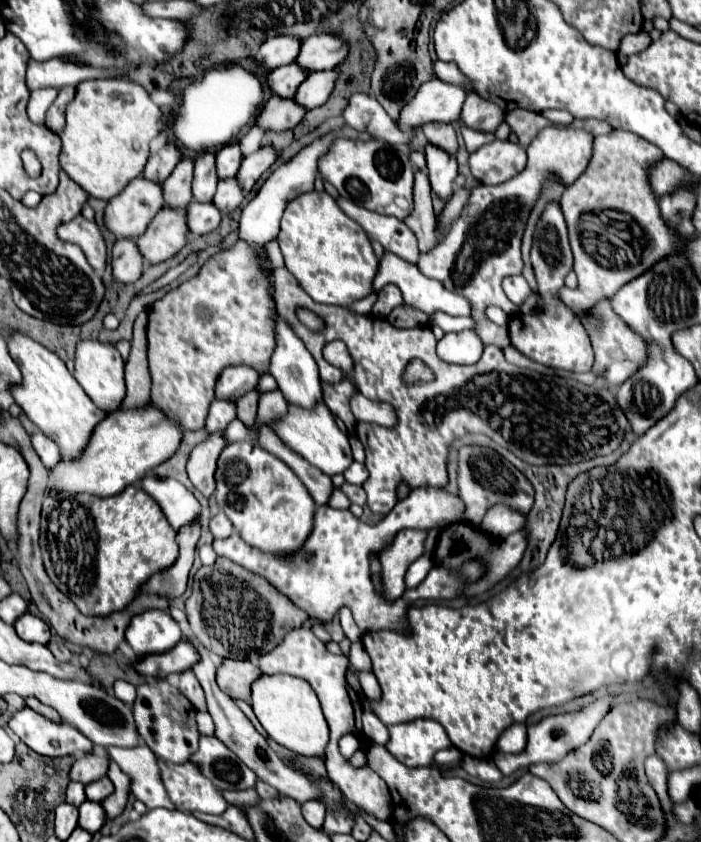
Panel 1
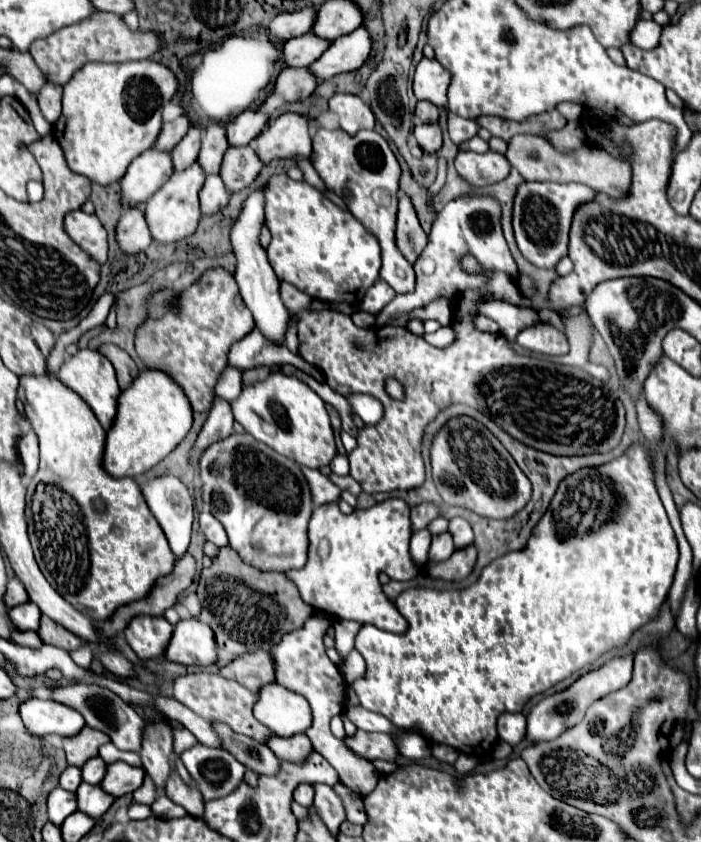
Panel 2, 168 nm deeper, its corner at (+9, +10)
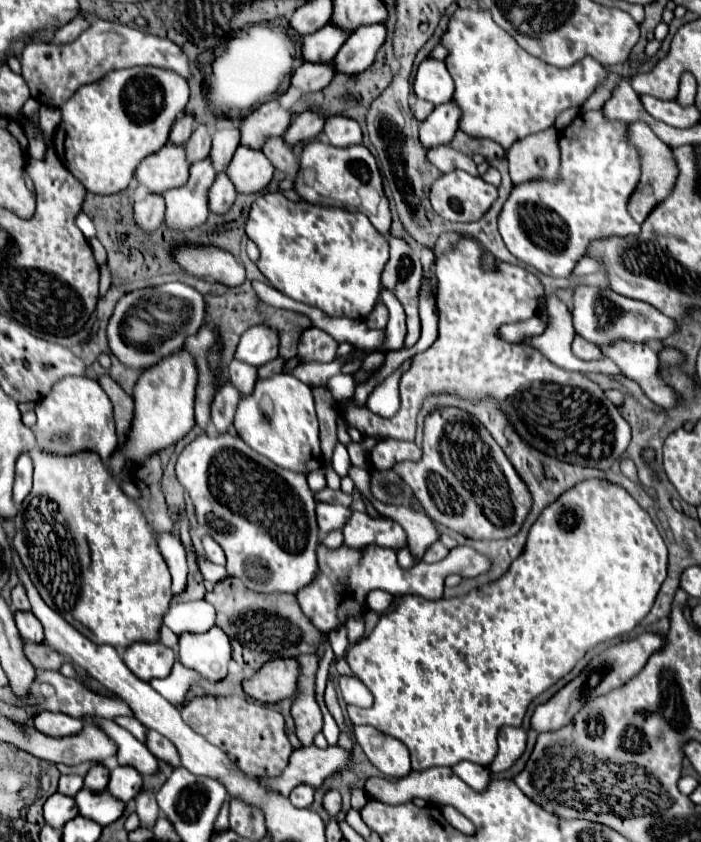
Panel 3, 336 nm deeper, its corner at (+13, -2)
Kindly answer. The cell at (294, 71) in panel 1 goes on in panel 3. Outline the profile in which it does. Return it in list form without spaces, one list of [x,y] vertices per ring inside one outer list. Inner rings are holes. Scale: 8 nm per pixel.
[[[327,23],[313,35],[303,37],[303,59],[311,63],[333,61],[341,45],[349,39],[349,35],[349,31],[337,27],[335,23]]]

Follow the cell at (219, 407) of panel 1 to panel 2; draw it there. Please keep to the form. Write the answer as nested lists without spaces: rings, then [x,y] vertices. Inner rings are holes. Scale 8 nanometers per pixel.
[[[227,367],[223,373],[221,373],[221,379],[217,381],[217,387],[215,387],[215,397],[219,399],[225,399],[225,401],[235,401],[241,393],[243,385],[241,385],[241,371],[233,369],[233,367]]]

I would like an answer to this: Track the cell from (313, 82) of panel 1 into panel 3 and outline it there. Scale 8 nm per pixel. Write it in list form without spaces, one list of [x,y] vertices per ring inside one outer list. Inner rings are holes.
[[[373,23],[353,31],[349,41],[341,47],[341,51],[335,57],[337,63],[335,69],[347,75],[365,71],[375,61],[375,55],[383,47],[385,39],[387,39],[385,23]]]

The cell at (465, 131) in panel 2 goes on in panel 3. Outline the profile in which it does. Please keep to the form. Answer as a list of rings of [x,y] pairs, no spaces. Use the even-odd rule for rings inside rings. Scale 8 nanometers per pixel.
[[[439,145],[439,147],[431,147],[427,151],[427,159],[441,171],[441,173],[449,173],[455,169],[467,171],[469,175],[479,175],[477,173],[477,165],[473,163],[473,159],[469,155],[463,155],[447,145]]]

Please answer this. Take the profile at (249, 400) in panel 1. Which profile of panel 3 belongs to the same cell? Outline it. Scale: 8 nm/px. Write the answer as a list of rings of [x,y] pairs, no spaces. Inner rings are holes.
[[[277,357],[269,363],[265,363],[261,369],[259,369],[259,379],[265,379],[265,377],[271,377],[271,375],[277,375],[281,373],[281,367],[285,367],[285,359],[283,357]]]

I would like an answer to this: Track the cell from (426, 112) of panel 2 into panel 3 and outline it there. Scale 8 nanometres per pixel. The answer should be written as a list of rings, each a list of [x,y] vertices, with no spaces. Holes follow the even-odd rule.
[[[415,99],[415,103],[411,105],[411,109],[413,109],[413,115],[419,119],[419,121],[423,121],[431,111],[433,111],[433,103],[429,103],[429,101],[423,101],[423,99]]]

